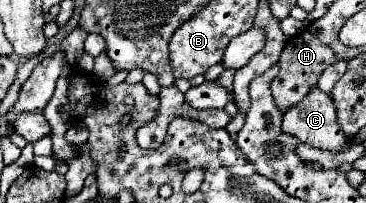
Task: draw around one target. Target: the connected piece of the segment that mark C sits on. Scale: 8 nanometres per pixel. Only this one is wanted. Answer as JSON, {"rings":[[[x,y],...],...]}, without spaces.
{"rings":[[[318,87],[284,115],[282,131],[296,135],[300,143],[324,151],[340,151],[348,143],[342,127],[338,125],[334,101]]]}

